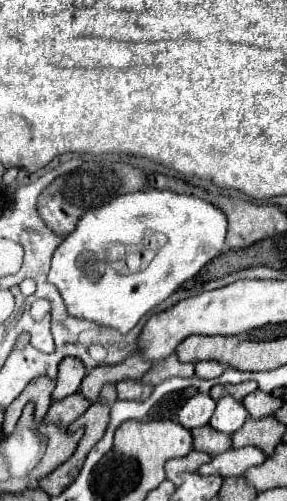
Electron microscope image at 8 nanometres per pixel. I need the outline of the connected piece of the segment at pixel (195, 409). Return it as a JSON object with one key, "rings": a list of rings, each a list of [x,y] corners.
{"rings":[[[195,394],[191,400],[187,400],[187,404],[179,410],[179,422],[187,428],[199,428],[205,426],[211,418],[215,410],[215,402],[209,394]]]}

